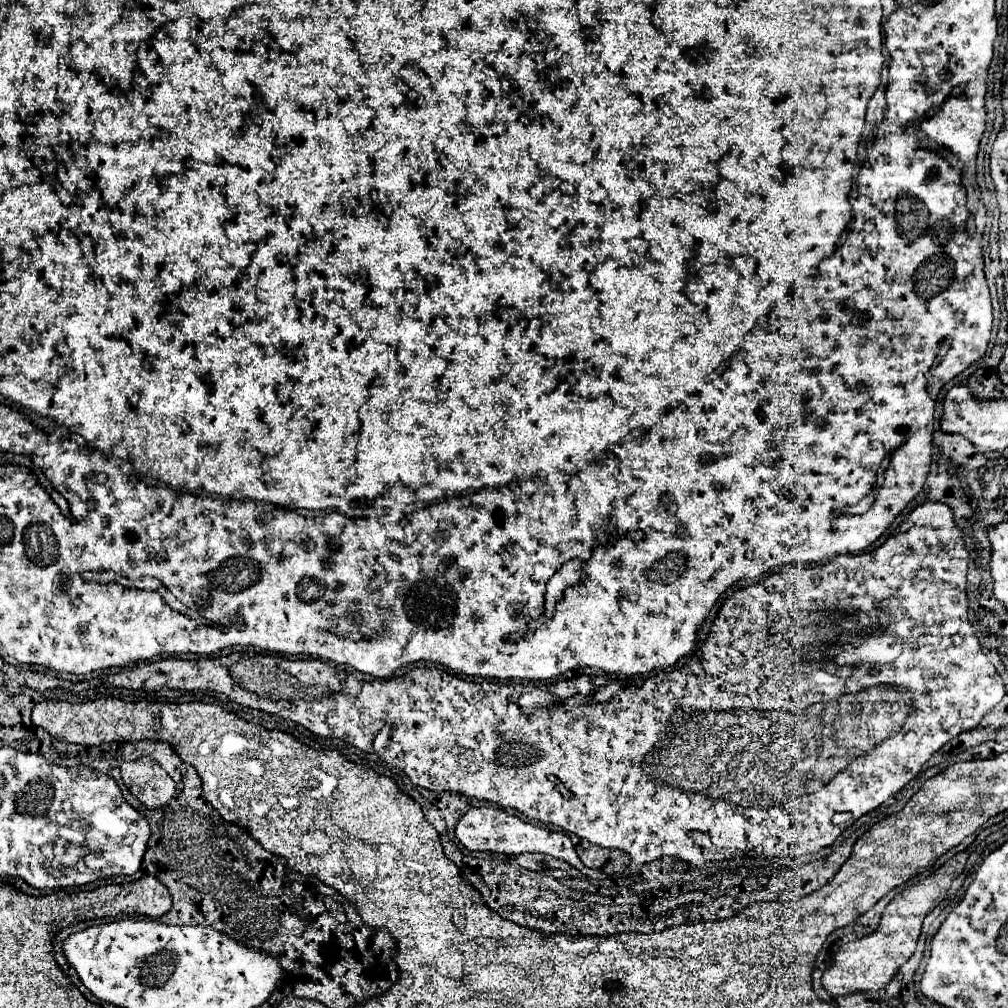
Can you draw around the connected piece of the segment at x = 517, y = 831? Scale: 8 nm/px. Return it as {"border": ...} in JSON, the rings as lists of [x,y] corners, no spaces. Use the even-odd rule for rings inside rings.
{"border":[[[487,806],[471,808],[459,820],[459,824],[455,828],[455,838],[471,852],[497,852],[497,854],[507,854],[507,856],[525,854],[525,852],[541,852],[541,854],[549,854],[553,858],[569,862],[579,872],[585,870],[583,862],[575,856],[573,842],[563,832],[553,832],[553,830],[535,826],[531,822],[525,822],[517,816],[503,812],[501,808],[487,808]]]}

